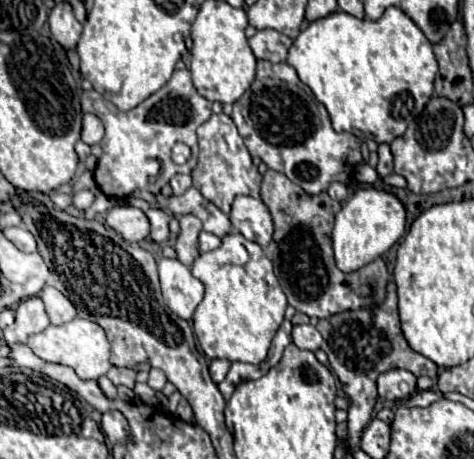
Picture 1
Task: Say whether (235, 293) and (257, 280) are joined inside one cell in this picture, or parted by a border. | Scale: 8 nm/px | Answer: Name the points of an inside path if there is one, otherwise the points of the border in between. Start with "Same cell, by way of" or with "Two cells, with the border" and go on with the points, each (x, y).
Same cell, by way of (258, 281)

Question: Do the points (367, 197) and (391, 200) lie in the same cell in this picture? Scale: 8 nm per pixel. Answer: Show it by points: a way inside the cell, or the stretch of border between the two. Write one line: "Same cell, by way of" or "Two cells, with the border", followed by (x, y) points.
Same cell, by way of (379, 198)

